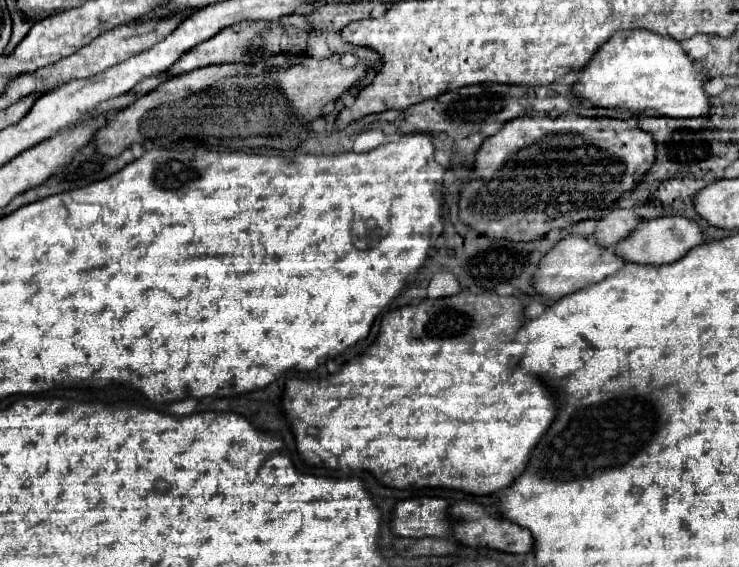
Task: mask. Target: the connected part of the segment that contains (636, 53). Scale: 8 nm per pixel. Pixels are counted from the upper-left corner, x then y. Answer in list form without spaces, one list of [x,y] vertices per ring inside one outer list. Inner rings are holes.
[[[650,30],[616,32],[596,58],[580,72],[574,84],[576,96],[594,102],[602,108],[626,108],[642,114],[652,112],[672,118],[700,118],[714,106],[706,94],[706,70],[700,62],[690,58],[678,40]]]

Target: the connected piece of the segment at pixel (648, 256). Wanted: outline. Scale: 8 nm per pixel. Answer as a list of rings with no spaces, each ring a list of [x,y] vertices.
[[[664,216],[664,218],[654,218],[648,224],[640,224],[628,240],[622,240],[616,246],[616,252],[620,252],[628,262],[638,262],[638,264],[672,264],[686,256],[692,248],[704,244],[704,232],[696,220],[688,220],[684,216]]]

